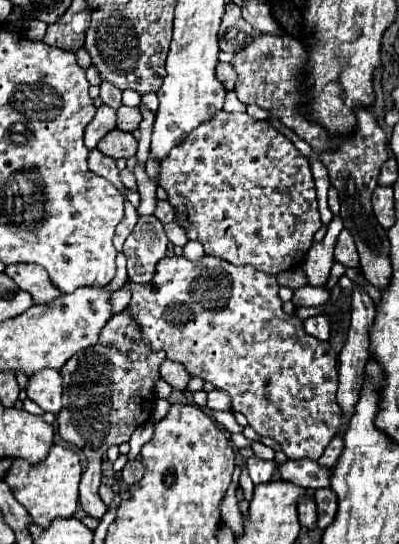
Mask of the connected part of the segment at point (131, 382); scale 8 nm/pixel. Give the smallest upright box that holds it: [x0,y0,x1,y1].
[58,308,166,520]

